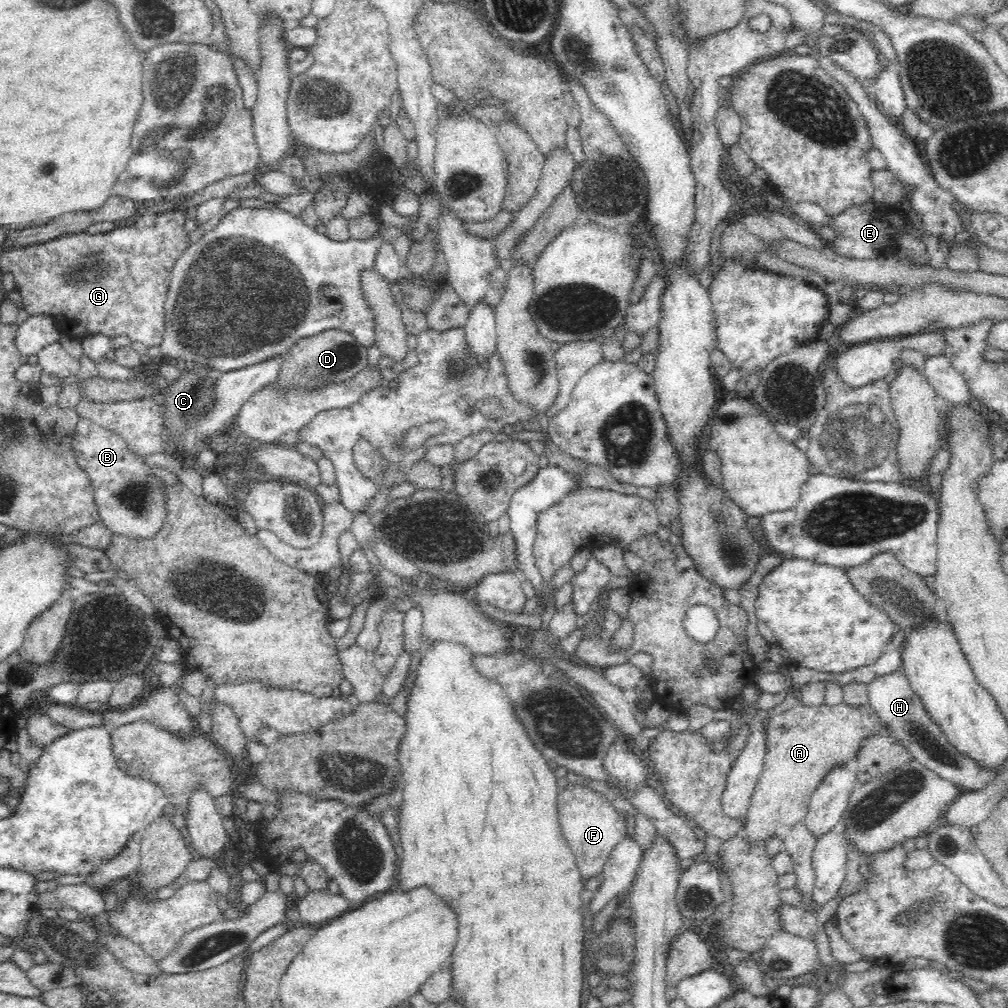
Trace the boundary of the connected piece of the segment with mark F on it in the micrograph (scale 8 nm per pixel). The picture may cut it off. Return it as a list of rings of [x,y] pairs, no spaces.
[[[571,780],[558,794],[558,816],[563,838],[574,852],[581,876],[586,882],[593,877],[600,877],[608,856],[628,834],[626,816],[618,812],[601,793]]]

